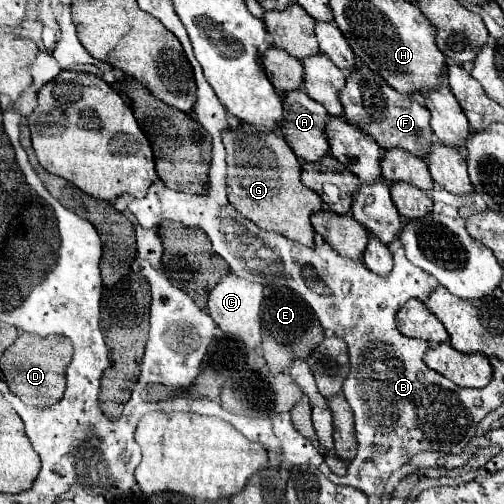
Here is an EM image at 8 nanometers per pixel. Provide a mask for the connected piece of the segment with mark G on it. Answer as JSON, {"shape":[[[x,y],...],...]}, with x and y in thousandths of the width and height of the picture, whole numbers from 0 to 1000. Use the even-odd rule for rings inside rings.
{"shape":[[[490,242],[474,254],[442,262],[442,286],[450,298],[450,389],[454,401],[494,437],[514,444],[522,456],[550,456],[573,476],[621,488],[621,448],[613,425],[637,417],[637,393],[605,373],[593,357],[597,325],[565,282],[562,270],[542,262],[510,262]]]}

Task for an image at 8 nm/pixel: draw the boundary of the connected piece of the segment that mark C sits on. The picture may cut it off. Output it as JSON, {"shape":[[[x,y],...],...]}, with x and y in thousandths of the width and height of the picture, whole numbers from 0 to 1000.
{"shape":[[[450,544],[442,556],[427,563],[415,579],[415,623],[427,643],[470,671],[478,671],[494,690],[510,690],[518,679],[518,599],[522,599],[522,563],[498,560],[490,552]]]}

